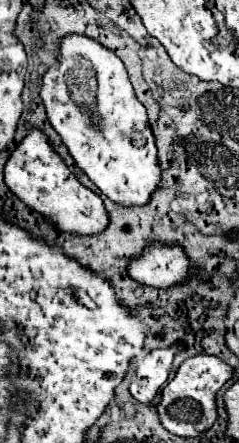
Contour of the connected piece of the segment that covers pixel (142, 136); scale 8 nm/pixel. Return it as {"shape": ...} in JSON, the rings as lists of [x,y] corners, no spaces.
{"shape":[[[68,34],[60,40],[58,68],[42,76],[40,98],[52,128],[60,134],[76,166],[112,202],[142,206],[160,182],[158,152],[146,108],[136,100],[122,60],[100,42]]]}

